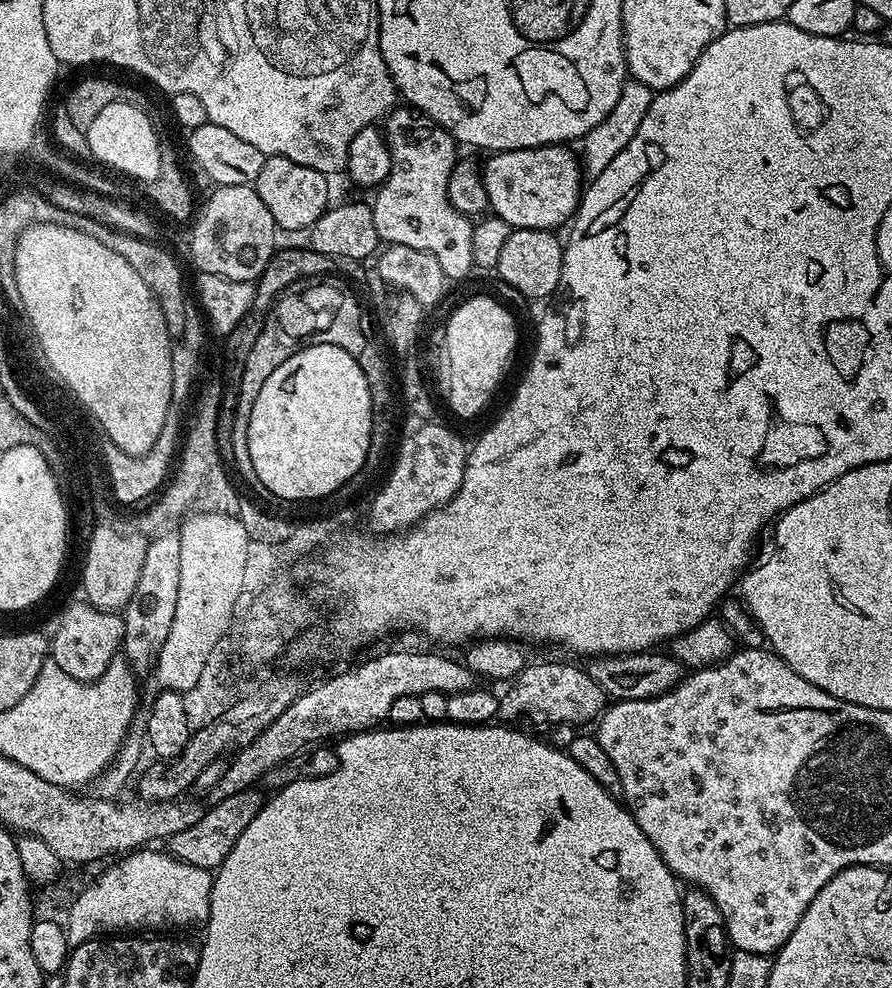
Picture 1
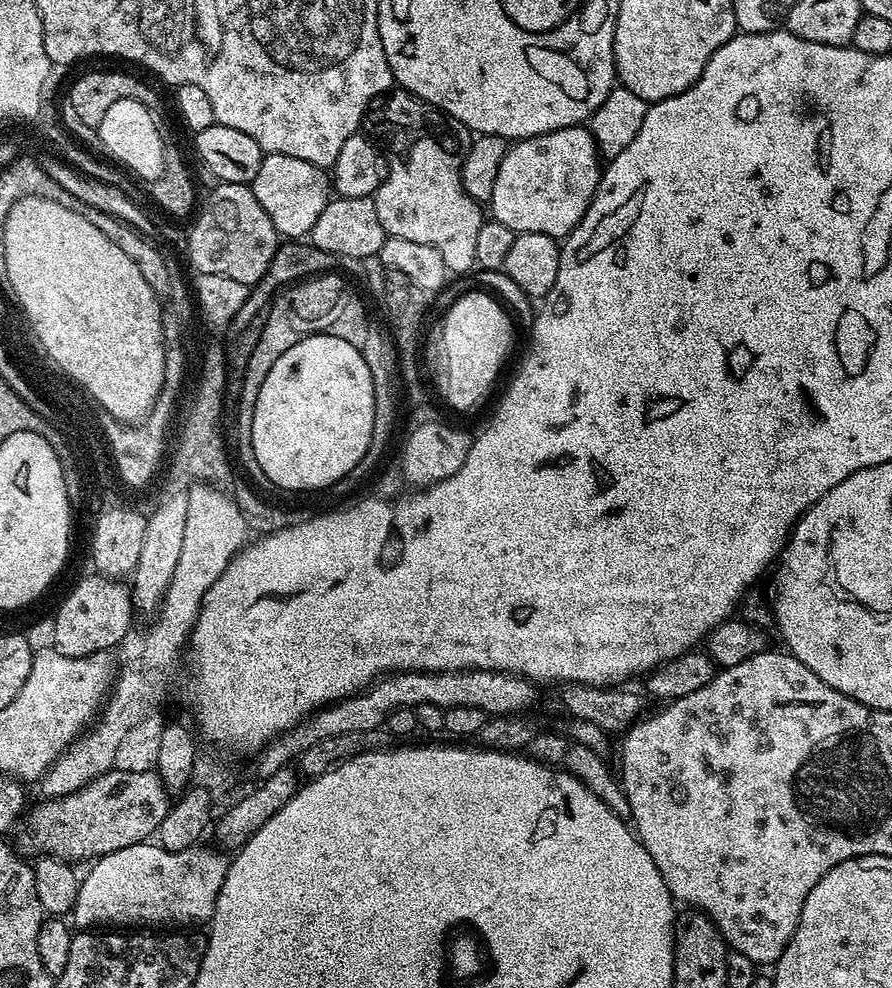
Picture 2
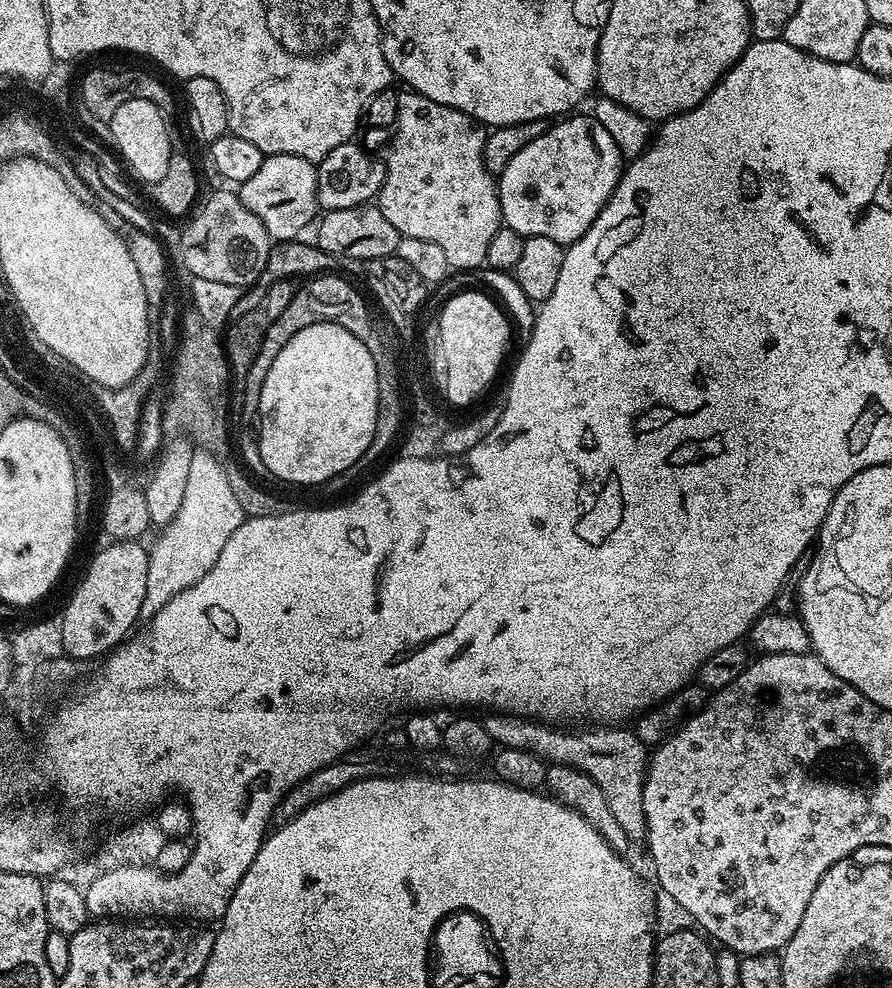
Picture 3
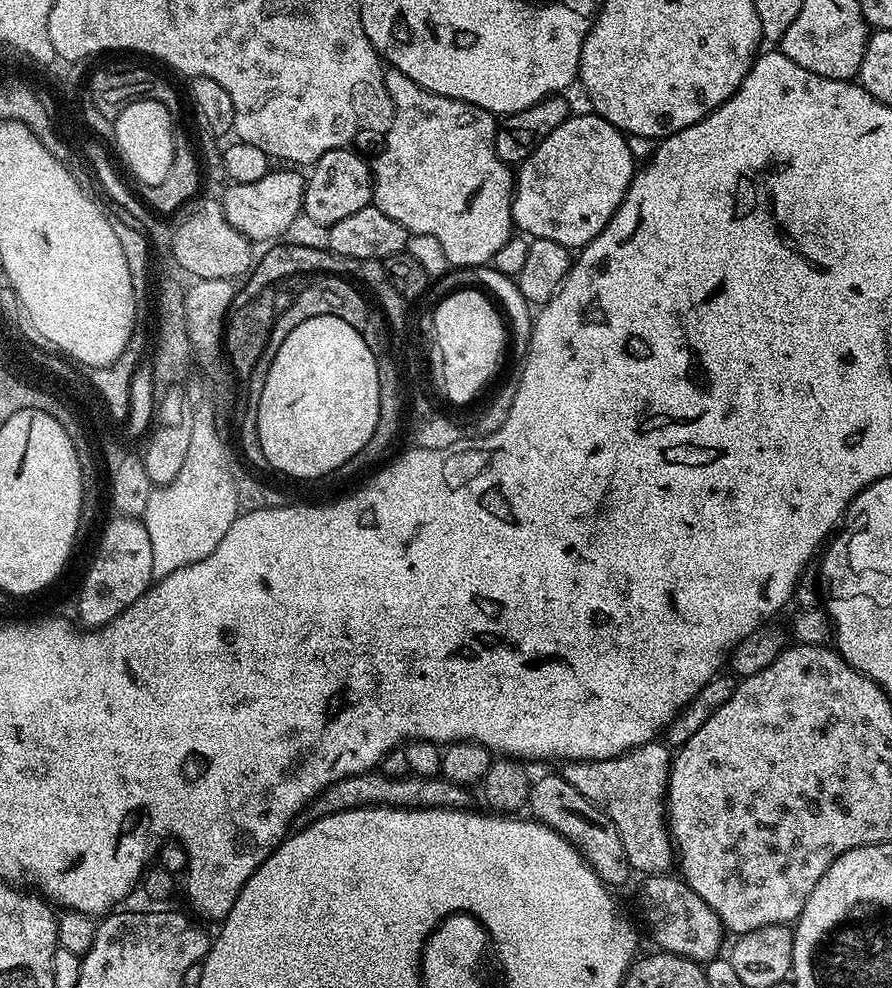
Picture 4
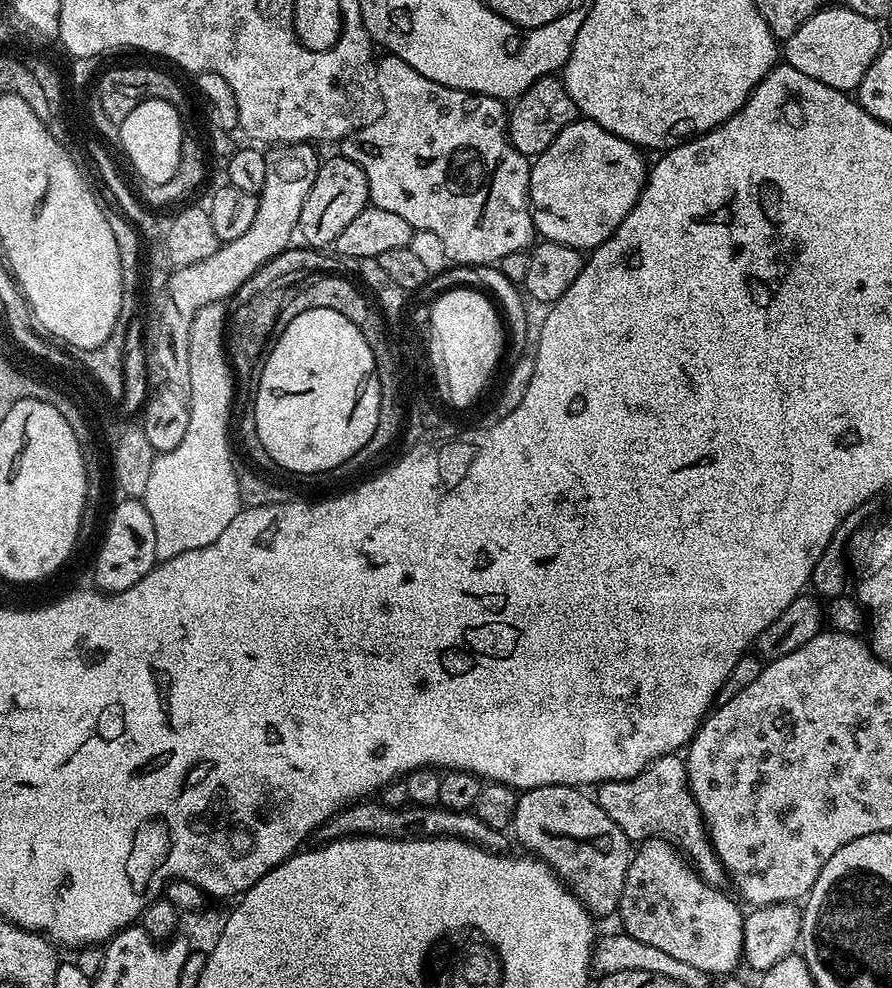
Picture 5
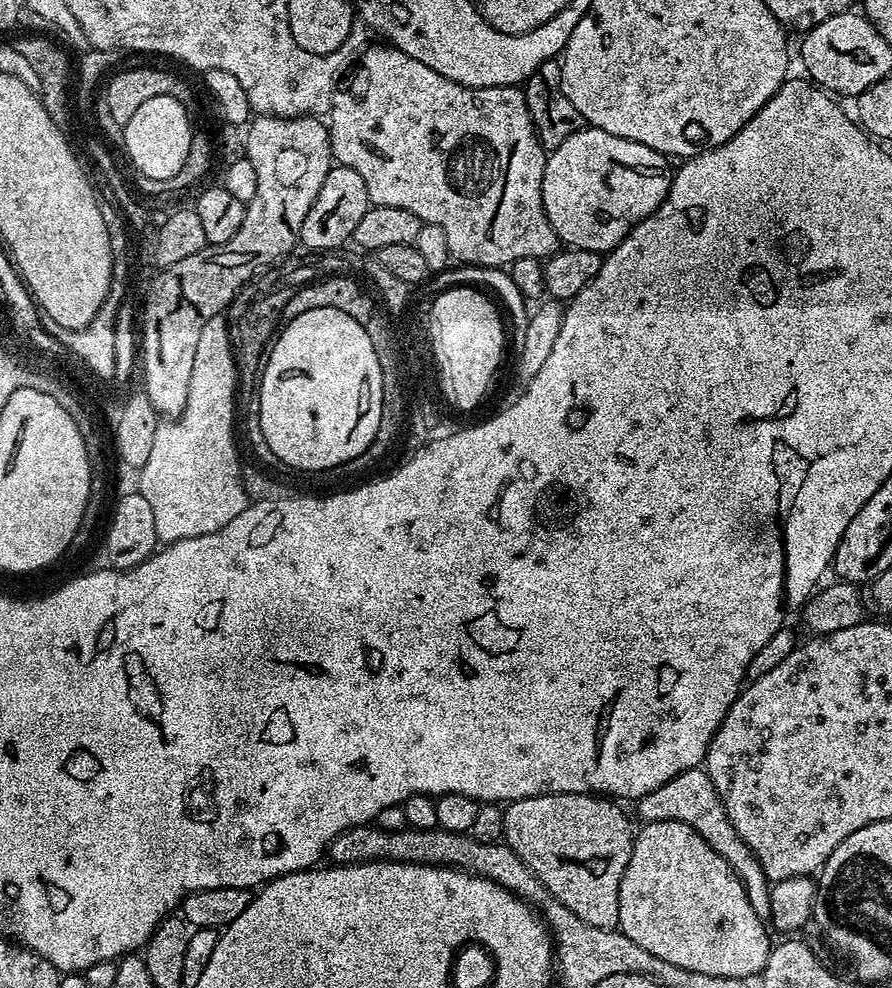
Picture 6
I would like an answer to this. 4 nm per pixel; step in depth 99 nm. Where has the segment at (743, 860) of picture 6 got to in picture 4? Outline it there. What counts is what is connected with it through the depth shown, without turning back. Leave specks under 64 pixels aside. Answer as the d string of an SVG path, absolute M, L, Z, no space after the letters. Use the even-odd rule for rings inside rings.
M664 742L643 744L623 752L621 756L605 760L570 760L561 763L558 775L582 798L586 798L599 812L605 812L618 830L618 838L622 838L622 850L626 850L629 869L633 873L644 872L645 877L662 876L671 873L674 868L674 841L670 835L666 819L666 797L668 795L668 775L672 769L673 753Z

